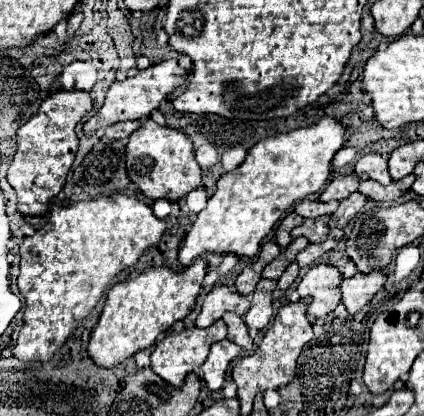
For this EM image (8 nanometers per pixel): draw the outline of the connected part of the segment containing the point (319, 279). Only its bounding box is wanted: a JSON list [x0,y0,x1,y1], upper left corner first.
[298,262,342,298]

